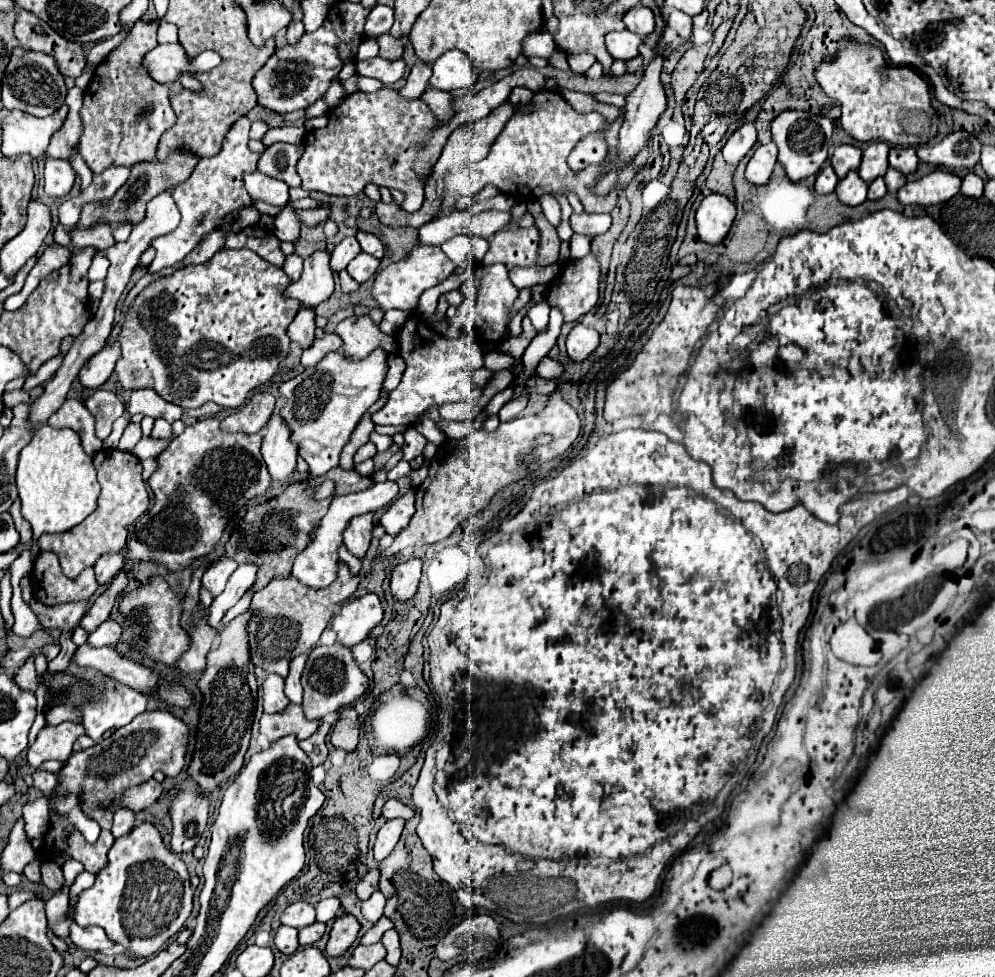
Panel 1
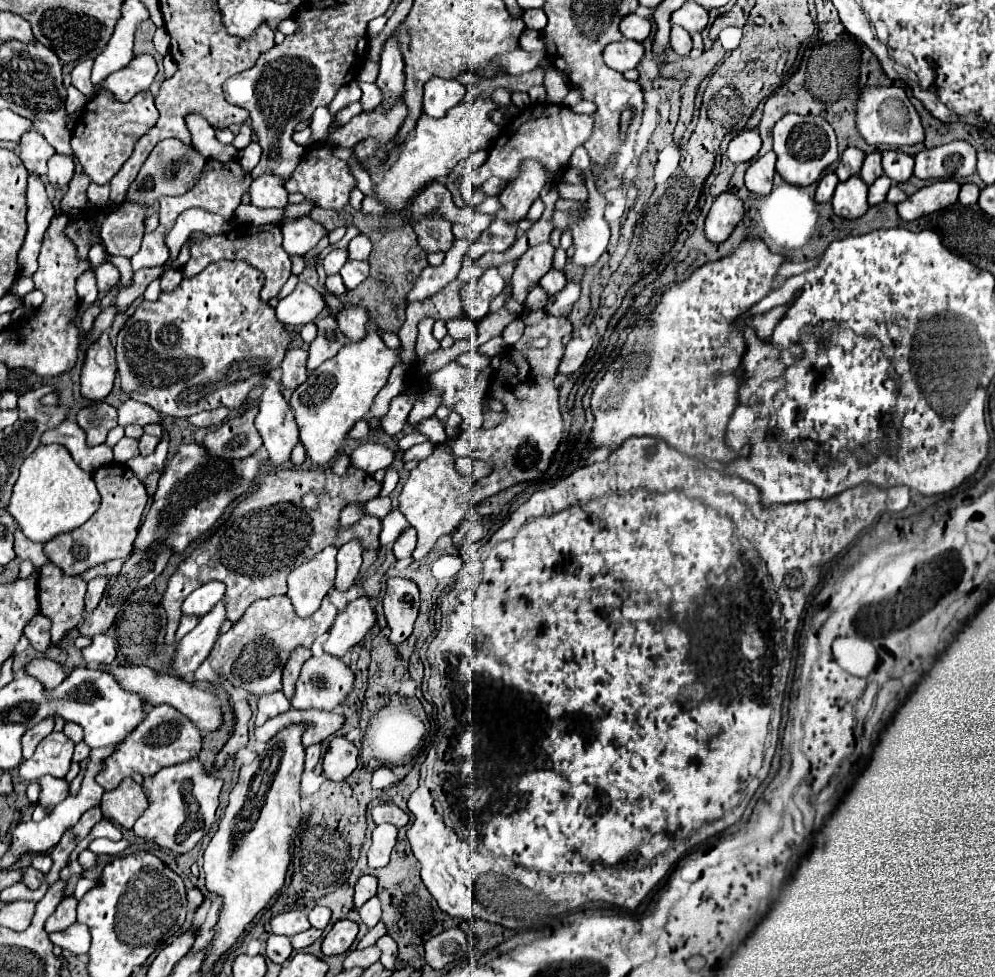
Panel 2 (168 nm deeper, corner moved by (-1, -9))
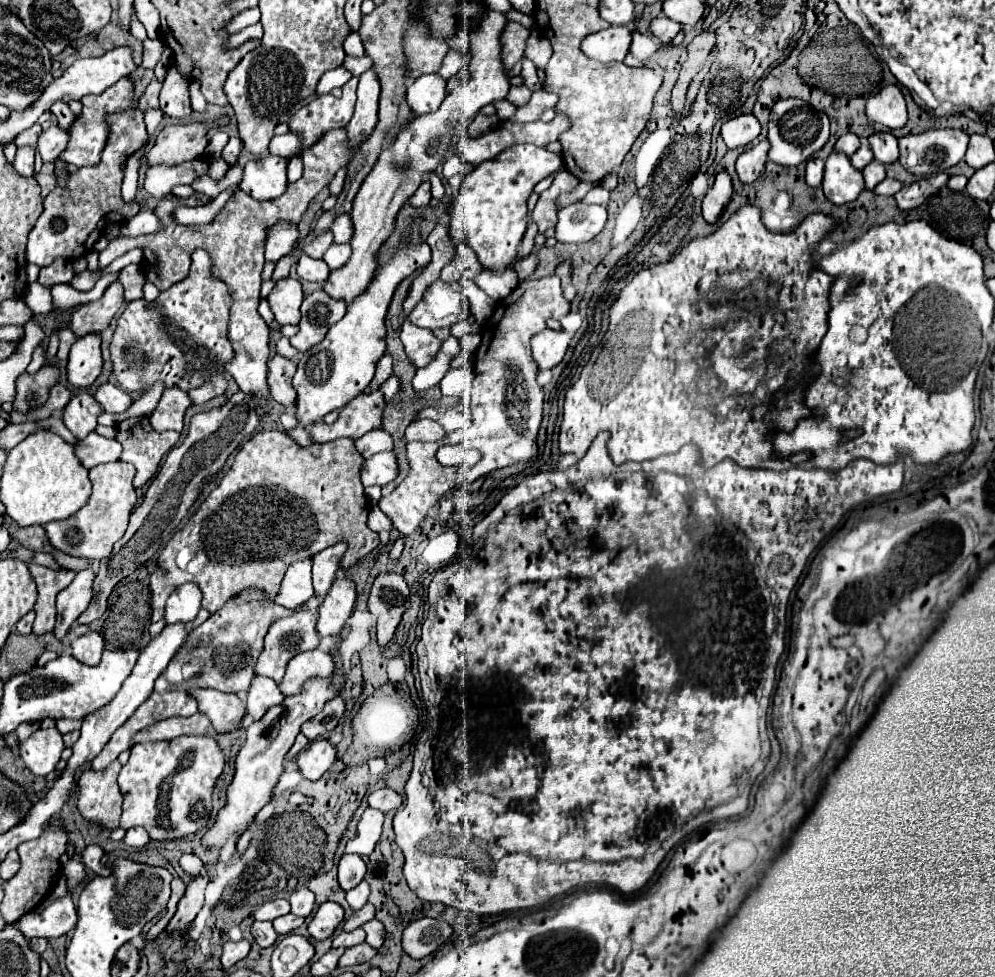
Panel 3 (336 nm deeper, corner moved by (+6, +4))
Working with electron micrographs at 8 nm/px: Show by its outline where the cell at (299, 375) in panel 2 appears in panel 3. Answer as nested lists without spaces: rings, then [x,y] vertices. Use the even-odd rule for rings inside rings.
[[[274,355],[268,361],[268,387],[270,387],[270,397],[284,405],[292,407],[296,401],[296,393],[292,387],[292,377],[296,371],[296,363],[290,359],[284,359],[280,355]]]

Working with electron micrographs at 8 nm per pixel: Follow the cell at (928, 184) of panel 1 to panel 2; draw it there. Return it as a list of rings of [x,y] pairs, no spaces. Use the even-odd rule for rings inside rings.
[[[937,180],[921,190],[917,190],[913,196],[897,204],[897,212],[903,220],[917,220],[921,216],[927,216],[931,212],[943,210],[947,206],[953,206],[959,196],[959,184],[955,180]]]

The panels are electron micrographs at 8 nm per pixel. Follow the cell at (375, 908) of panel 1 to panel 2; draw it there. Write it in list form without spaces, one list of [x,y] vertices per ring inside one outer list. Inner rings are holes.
[[[377,896],[369,898],[369,900],[359,908],[359,914],[361,914],[361,920],[363,920],[369,928],[373,928],[373,926],[381,920],[381,902],[379,902],[379,898],[377,898]]]

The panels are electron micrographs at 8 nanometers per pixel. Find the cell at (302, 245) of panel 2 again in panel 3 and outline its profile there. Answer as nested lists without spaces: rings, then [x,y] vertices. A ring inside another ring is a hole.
[[[274,225],[274,229],[270,229],[270,237],[266,241],[266,261],[280,261],[282,257],[286,257],[292,251],[292,245],[298,237],[298,229],[296,225]]]

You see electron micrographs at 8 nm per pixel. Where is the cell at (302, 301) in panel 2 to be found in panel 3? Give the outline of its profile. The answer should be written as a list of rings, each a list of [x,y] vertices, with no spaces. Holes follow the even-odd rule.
[[[282,279],[274,285],[268,303],[274,311],[278,325],[298,325],[300,321],[300,303],[304,299],[302,285],[298,279]]]

